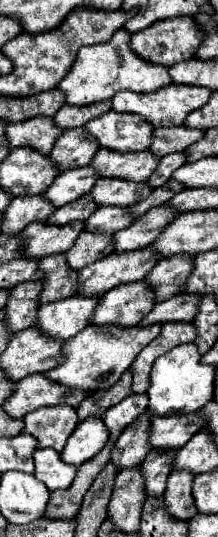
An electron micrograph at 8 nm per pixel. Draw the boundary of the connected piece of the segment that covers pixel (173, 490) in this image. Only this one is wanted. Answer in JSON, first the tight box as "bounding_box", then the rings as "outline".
{"bounding_box":[162,471,198,521],"outline":[[[174,471],[168,477],[162,499],[164,499],[166,511],[176,521],[188,521],[198,513],[192,499],[192,479],[194,475],[190,475],[190,471]]]}

